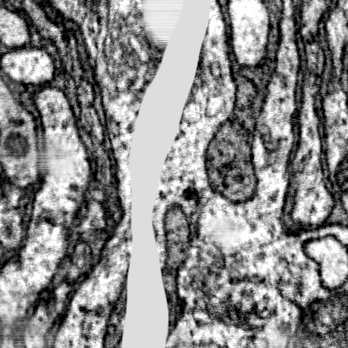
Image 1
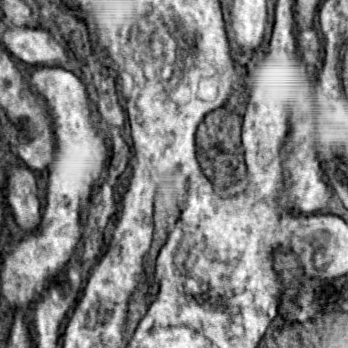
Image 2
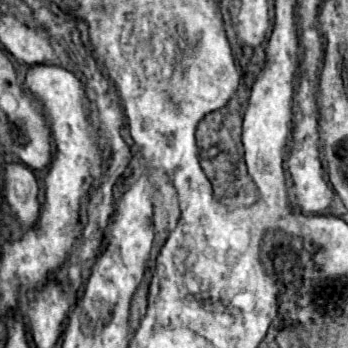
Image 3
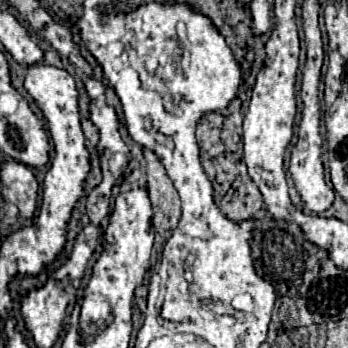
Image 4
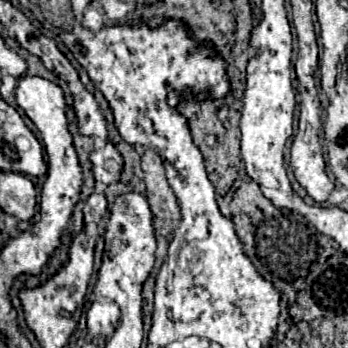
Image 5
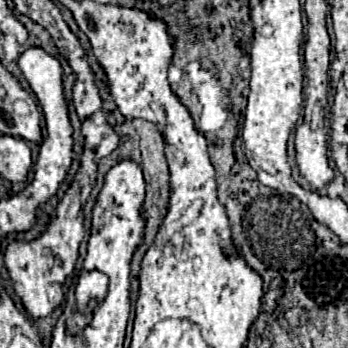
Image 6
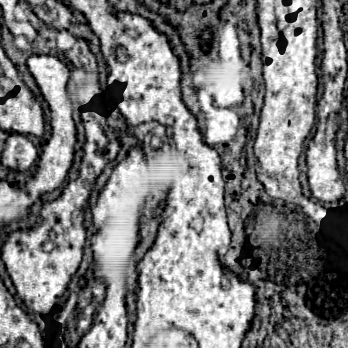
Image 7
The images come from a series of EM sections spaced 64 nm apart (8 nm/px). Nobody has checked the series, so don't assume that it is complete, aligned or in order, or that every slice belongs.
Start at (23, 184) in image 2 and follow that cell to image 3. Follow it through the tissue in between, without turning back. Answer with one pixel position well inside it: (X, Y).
(21, 186)

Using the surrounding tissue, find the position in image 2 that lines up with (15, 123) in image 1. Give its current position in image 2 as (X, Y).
(27, 105)

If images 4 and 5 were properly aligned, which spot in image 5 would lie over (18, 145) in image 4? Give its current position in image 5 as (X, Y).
(15, 155)

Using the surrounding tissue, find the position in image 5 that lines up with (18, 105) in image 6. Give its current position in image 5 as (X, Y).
(16, 140)

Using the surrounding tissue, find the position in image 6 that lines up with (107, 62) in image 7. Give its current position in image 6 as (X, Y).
(94, 62)

